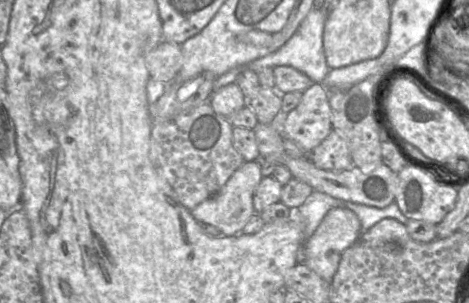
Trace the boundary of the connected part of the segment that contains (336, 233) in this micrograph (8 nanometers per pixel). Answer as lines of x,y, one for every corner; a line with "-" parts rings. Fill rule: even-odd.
348,208
331,209
305,242
305,264
331,283
342,254
361,234
360,220
353,211

